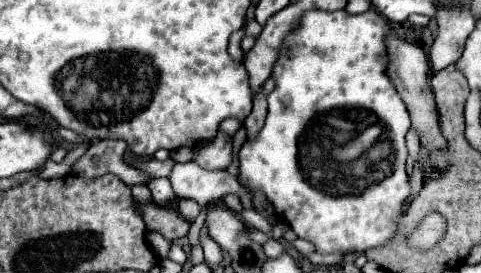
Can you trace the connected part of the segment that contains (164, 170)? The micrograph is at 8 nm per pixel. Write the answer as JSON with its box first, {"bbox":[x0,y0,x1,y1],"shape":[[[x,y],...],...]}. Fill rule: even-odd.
{"bbox":[134,159,176,177],"shape":[[[152,159],[148,163],[134,163],[134,167],[142,169],[144,173],[152,175],[152,177],[168,177],[172,173],[172,167],[176,165],[176,161],[172,159],[166,159],[166,161],[158,161],[158,159]]]}

